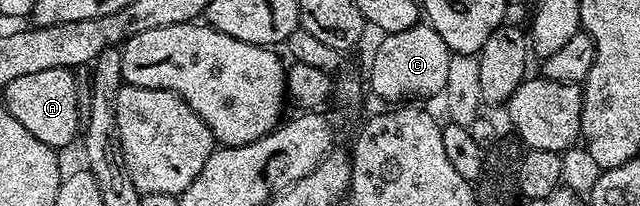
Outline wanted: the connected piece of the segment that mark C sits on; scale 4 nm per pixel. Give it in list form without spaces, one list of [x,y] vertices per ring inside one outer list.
[[[418,23],[401,33],[385,36],[375,49],[371,61],[371,71],[367,83],[372,91],[381,99],[400,102],[403,97],[440,96],[449,74],[449,51],[441,35],[427,23]]]

